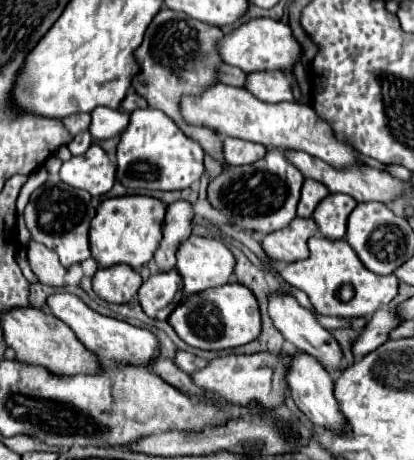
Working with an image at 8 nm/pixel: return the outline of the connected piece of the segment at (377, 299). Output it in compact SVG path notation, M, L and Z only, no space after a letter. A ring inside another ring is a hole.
M314 235L308 241L308 249L310 249L308 259L288 263L286 267L282 267L280 275L284 277L286 283L298 287L308 295L316 313L342 317L342 319L364 317L364 315L372 315L380 307L386 307L396 297L398 293L396 275L376 275L368 271L354 253L354 249L344 239L328 241L322 235ZM346 289L350 291L348 295L344 295Z

